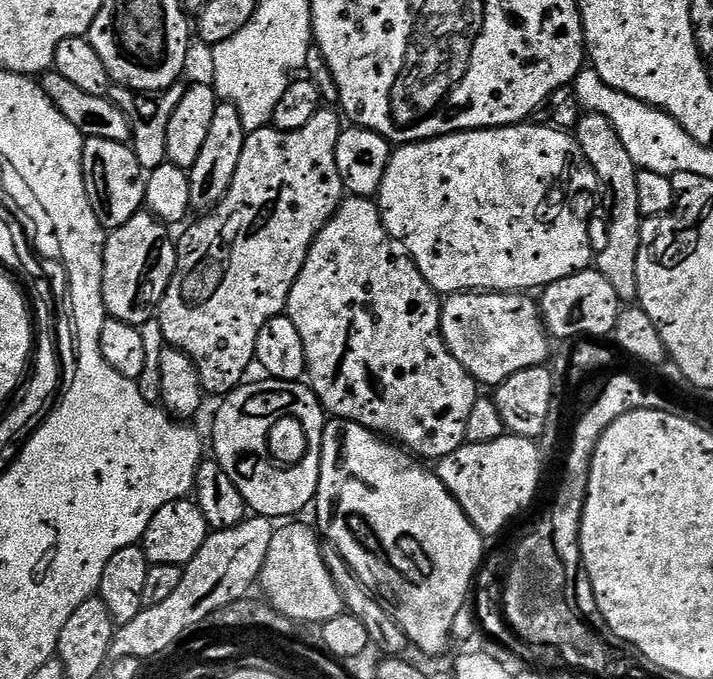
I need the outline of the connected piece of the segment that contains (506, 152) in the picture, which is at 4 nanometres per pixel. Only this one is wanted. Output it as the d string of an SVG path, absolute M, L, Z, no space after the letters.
M525 122L523 124L507 124L505 128L479 128L473 132L452 132L449 136L436 136L432 140L419 140L413 144L399 145L393 151L390 162L386 166L386 174L382 178L382 186L378 193L378 203L380 206L380 221L383 222L384 228L395 238L401 246L408 251L412 261L418 266L418 270L422 274L422 278L426 278L426 282L437 292L437 294L455 294L458 292L523 292L527 293L528 288L536 288L535 290L543 290L549 284L558 282L562 278L566 278L575 272L583 272L589 267L590 260L584 256L579 256L579 252L584 248L584 231L587 230L588 211L591 210L592 204L588 201L588 192L580 185L580 180L593 179L592 169L589 168L586 158L582 154L582 150L578 146L575 135L571 131L553 128L547 124L539 122Z

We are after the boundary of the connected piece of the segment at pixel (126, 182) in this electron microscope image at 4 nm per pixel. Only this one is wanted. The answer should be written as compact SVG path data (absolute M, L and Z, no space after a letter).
M87 138L84 141L82 166L90 206L94 206L94 214L98 214L98 222L106 230L130 222L130 218L145 207L146 169L140 165L128 144L110 142L106 138Z

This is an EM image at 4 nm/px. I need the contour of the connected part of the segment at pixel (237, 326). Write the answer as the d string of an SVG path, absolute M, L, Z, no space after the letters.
M324 106L314 114L306 126L293 132L280 132L273 126L269 126L257 132L247 133L245 146L242 148L242 156L238 161L238 168L234 172L233 181L230 182L229 191L215 206L214 210L201 215L199 217L201 220L197 224L189 223L183 229L183 231L185 230L184 237L179 237L176 246L176 273L160 303L158 319L162 326L165 345L169 348L180 348L192 357L205 393L212 395L213 392L216 398L223 398L245 383L247 376L244 375L247 374L248 367L253 367L256 358L256 343L258 342L258 334L262 334L262 326L266 326L266 322L270 322L275 316L281 315L287 309L288 295L306 262L312 243L316 240L316 235L324 229L326 222L330 222L330 218L336 212L336 207L340 205L341 200L345 199L346 189L338 174L338 162L336 161L336 147L342 131L340 120L342 121L342 116L339 111L333 110L331 112L327 106Z

